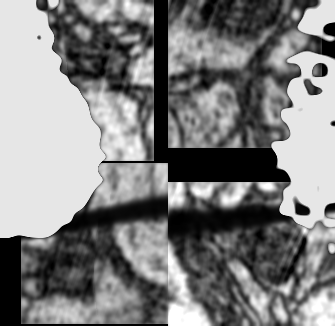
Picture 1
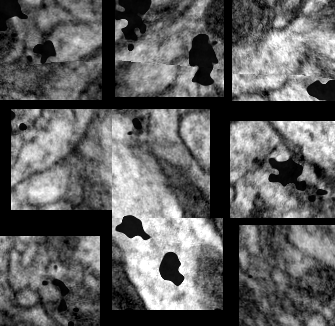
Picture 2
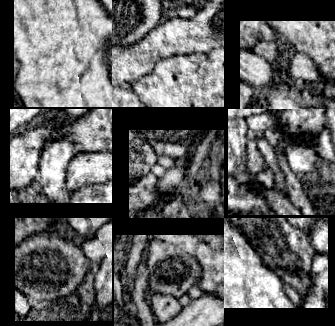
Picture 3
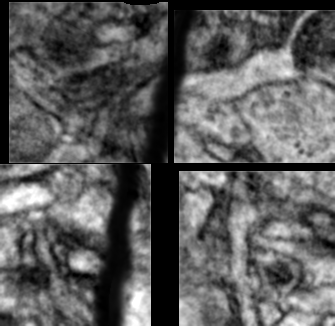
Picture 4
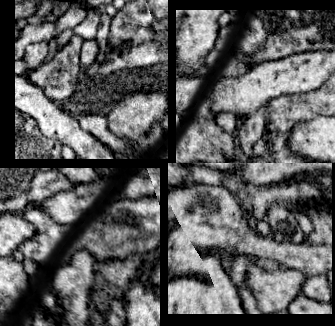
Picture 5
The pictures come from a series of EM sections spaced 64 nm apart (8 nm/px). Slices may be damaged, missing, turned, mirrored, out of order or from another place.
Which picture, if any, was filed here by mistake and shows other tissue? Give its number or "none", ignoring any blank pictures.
none

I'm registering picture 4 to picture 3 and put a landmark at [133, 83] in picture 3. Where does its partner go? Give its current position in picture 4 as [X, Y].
[219, 104]

